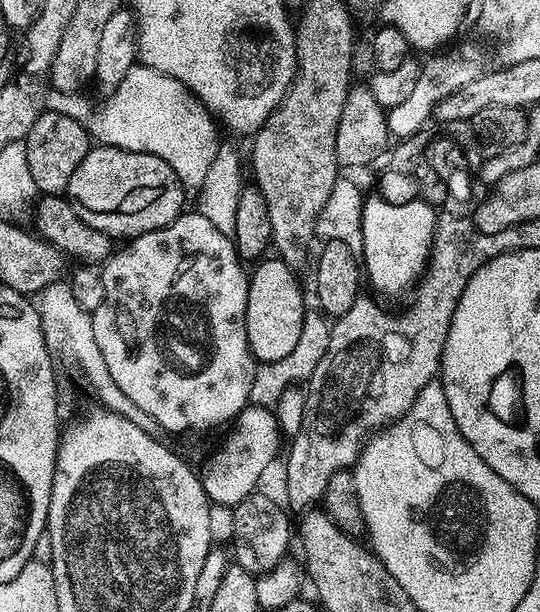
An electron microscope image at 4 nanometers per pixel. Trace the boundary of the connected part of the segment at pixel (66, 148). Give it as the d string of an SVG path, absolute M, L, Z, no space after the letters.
M49 108L43 109L42 115L32 124L32 132L25 138L26 155L28 156L28 172L32 172L32 180L36 184L39 195L65 195L68 180L72 180L72 172L80 168L80 160L92 149L89 130L77 118L61 114Z

